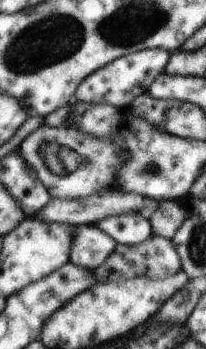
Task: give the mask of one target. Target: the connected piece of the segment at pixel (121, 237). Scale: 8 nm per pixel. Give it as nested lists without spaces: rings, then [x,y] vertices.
[[[138,213],[109,216],[98,221],[96,226],[118,244],[126,246],[140,244],[153,234],[150,221]]]

